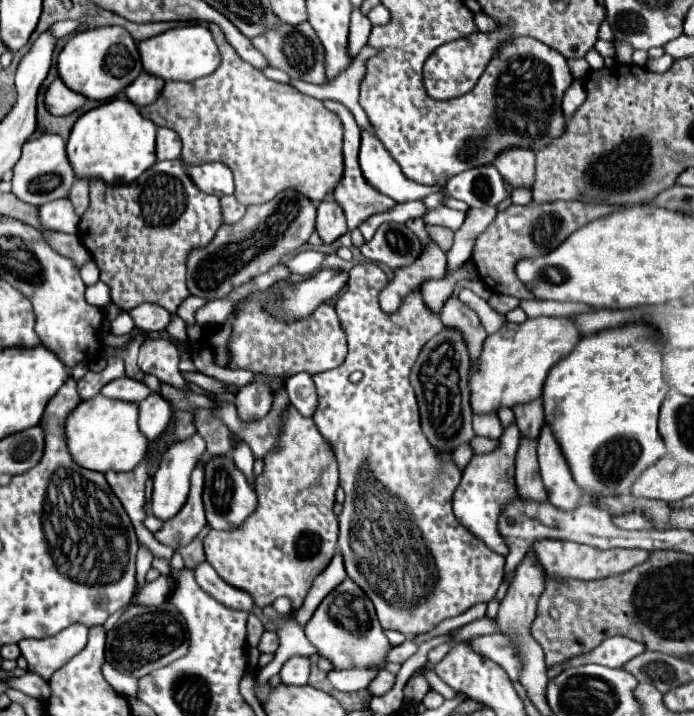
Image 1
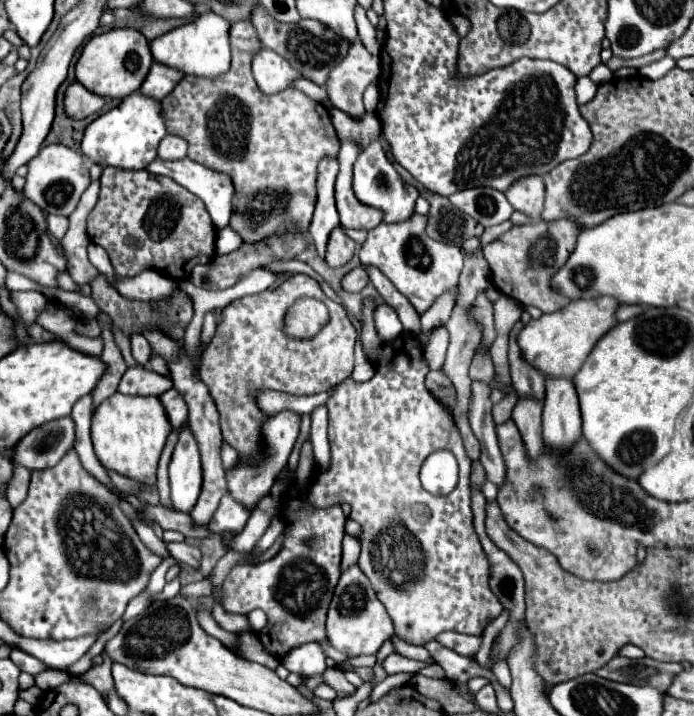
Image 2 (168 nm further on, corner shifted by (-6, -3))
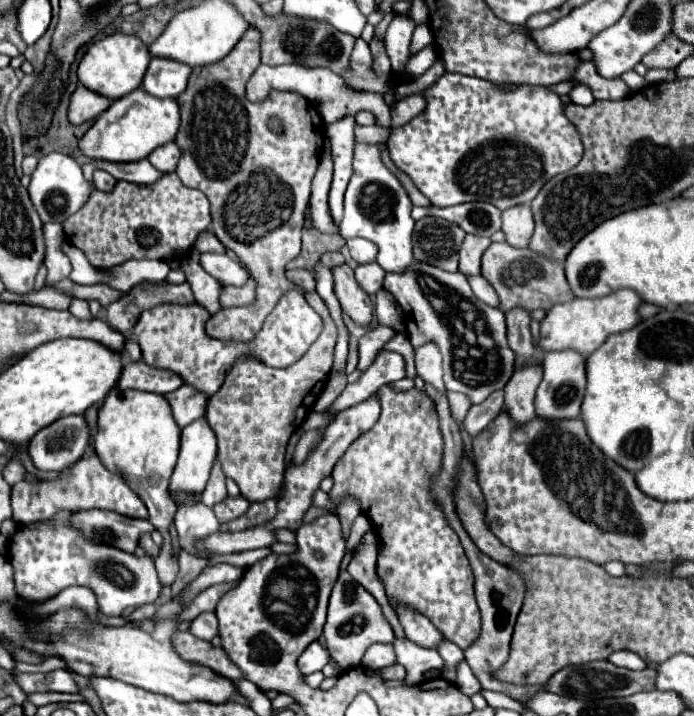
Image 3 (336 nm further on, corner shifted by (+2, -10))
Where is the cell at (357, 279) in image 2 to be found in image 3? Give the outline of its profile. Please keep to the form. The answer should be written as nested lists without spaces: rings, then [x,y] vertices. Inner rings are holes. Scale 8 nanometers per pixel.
[[[374,262],[374,264],[362,264],[354,270],[356,274],[356,282],[360,284],[360,288],[366,294],[376,294],[382,288],[382,280],[384,280],[384,270]]]

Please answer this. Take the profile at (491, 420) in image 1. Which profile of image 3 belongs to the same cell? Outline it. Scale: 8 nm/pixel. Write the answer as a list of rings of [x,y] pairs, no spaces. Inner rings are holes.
[[[492,392],[492,396],[478,406],[472,406],[466,416],[466,430],[470,436],[476,436],[482,432],[504,408],[504,392]]]

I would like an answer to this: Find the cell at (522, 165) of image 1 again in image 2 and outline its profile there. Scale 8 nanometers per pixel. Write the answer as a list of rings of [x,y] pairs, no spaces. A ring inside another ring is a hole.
[[[524,177],[508,189],[506,199],[514,207],[514,211],[520,211],[532,219],[532,223],[540,221],[542,205],[544,205],[544,181],[542,177]]]

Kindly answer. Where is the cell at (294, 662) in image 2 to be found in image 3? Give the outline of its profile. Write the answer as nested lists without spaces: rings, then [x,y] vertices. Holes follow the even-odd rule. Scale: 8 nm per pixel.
[[[312,642],[298,658],[298,668],[302,674],[312,674],[316,670],[322,670],[326,664],[328,664],[328,652],[318,642]]]

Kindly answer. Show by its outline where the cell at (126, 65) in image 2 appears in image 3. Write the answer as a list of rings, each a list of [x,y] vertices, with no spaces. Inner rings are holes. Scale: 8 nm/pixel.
[[[116,32],[90,44],[90,48],[86,50],[86,54],[78,64],[78,82],[82,86],[88,86],[88,90],[98,92],[100,96],[118,100],[142,86],[142,78],[150,64],[150,58],[152,56],[148,52],[148,46],[144,46],[140,38]]]

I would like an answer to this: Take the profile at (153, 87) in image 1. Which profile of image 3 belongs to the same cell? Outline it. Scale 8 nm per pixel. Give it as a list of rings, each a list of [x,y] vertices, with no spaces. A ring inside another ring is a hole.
[[[152,58],[142,88],[156,98],[176,98],[184,92],[190,72],[192,70],[186,64],[166,58]]]

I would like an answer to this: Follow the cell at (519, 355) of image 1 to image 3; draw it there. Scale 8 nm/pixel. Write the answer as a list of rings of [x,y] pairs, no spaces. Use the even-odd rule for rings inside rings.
[[[632,290],[612,292],[604,298],[574,298],[564,304],[556,304],[546,312],[546,318],[540,322],[540,338],[536,346],[542,352],[558,352],[558,350],[576,350],[582,356],[592,354],[610,334],[618,334],[630,330],[638,322],[638,306],[640,298]]]

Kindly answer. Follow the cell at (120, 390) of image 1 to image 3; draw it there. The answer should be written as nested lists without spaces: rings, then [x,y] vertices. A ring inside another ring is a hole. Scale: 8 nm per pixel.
[[[128,362],[124,366],[124,376],[120,376],[120,384],[116,384],[120,390],[148,390],[154,394],[168,394],[176,388],[180,388],[184,382],[168,372],[168,370],[156,370],[140,362]]]

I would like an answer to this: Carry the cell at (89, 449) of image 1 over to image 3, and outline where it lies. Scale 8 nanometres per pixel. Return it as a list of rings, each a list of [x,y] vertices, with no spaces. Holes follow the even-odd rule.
[[[114,388],[98,412],[98,434],[94,438],[94,448],[100,462],[114,474],[120,474],[124,482],[138,494],[150,512],[150,522],[164,536],[164,546],[160,556],[154,560],[158,578],[164,586],[172,586],[178,576],[178,564],[172,560],[170,548],[170,524],[176,514],[176,502],[170,498],[168,480],[174,470],[180,446],[180,428],[172,420],[170,404],[160,394],[140,392],[140,390],[118,390]]]

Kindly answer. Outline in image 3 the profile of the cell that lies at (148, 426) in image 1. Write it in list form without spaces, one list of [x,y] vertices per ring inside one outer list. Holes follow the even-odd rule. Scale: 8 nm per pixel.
[[[180,386],[174,392],[166,394],[166,400],[172,408],[172,416],[180,428],[188,426],[190,422],[202,418],[206,414],[206,398],[196,392],[192,386]]]

